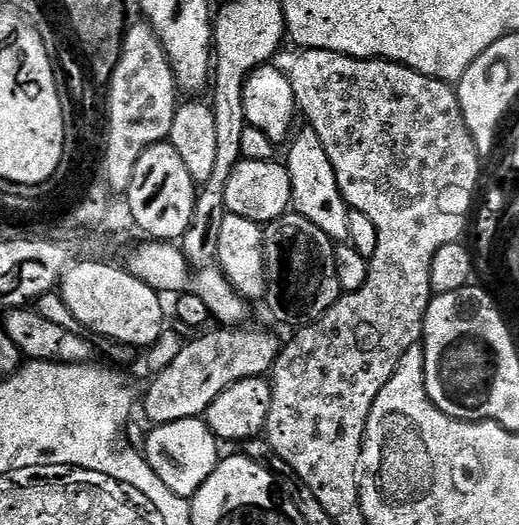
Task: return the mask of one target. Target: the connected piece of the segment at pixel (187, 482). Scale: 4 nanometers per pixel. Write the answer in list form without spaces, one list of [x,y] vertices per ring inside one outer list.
[[[202,417],[176,419],[176,423],[155,425],[149,431],[144,448],[146,464],[156,471],[160,483],[164,483],[168,491],[187,499],[193,498],[194,493],[204,487],[208,475],[216,471],[220,460],[218,436],[206,426]]]

